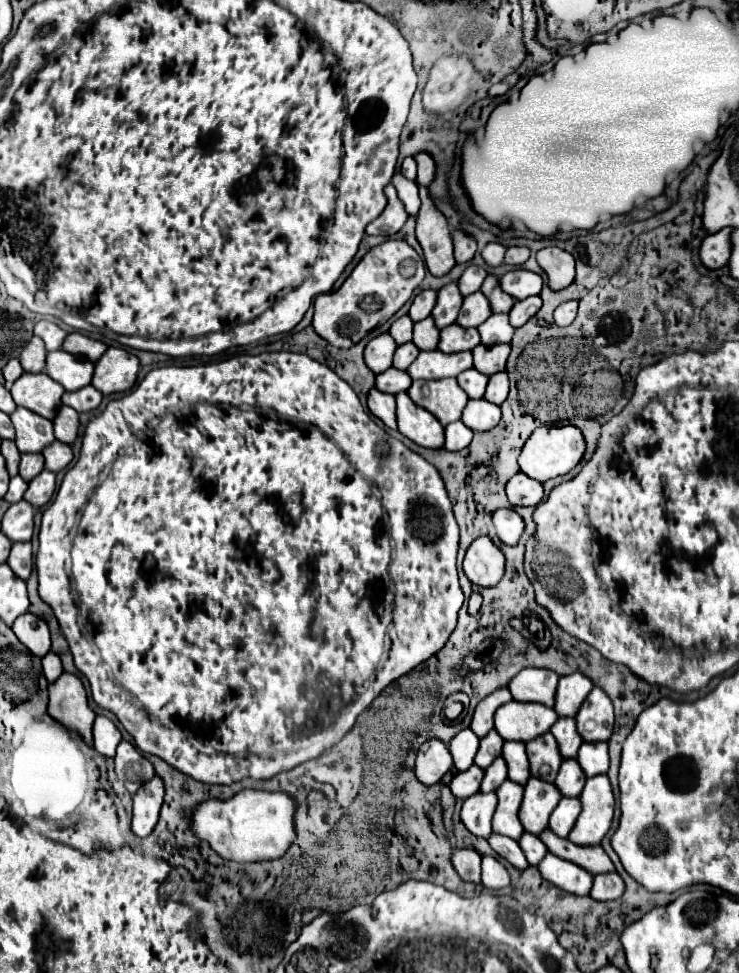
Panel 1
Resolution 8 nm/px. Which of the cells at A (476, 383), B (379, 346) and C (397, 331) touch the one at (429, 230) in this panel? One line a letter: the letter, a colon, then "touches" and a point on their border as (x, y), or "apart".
A: apart
B: apart
C: apart

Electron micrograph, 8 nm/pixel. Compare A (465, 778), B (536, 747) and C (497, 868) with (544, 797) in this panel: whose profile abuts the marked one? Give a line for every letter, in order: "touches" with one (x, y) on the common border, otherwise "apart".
A: apart
B: touches (542, 779)
C: apart

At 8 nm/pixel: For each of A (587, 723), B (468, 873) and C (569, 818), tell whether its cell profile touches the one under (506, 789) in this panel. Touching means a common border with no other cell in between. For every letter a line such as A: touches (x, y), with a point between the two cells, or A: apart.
A: apart
B: apart
C: apart

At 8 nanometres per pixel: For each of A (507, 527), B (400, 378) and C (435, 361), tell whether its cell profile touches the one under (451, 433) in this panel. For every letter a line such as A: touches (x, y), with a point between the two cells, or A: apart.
A: apart
B: apart
C: apart

